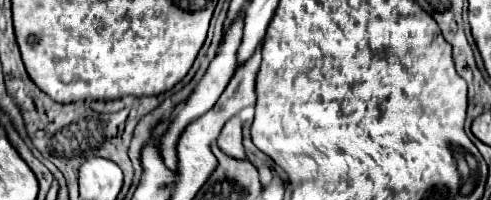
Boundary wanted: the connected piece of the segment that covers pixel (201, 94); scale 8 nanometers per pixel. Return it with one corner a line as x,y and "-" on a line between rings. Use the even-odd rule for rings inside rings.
239,16
239,20
235,20
235,24
231,24
231,32
227,32
227,36
221,38
221,44
217,48
217,54
213,58
213,62
209,64
205,76
201,78
201,82
197,84
197,88
193,90
193,94
187,98
187,102
173,114
171,118
171,128
167,128
167,132
163,132
163,160
167,160
167,168
175,168
175,160
177,160
177,152
175,152
175,144
179,140
179,136
183,134
183,128
187,128
187,124
199,116
203,116
223,94
223,88
227,88
231,76
235,74
237,68
237,60
235,60
235,52
239,48
239,40
243,40
243,16

